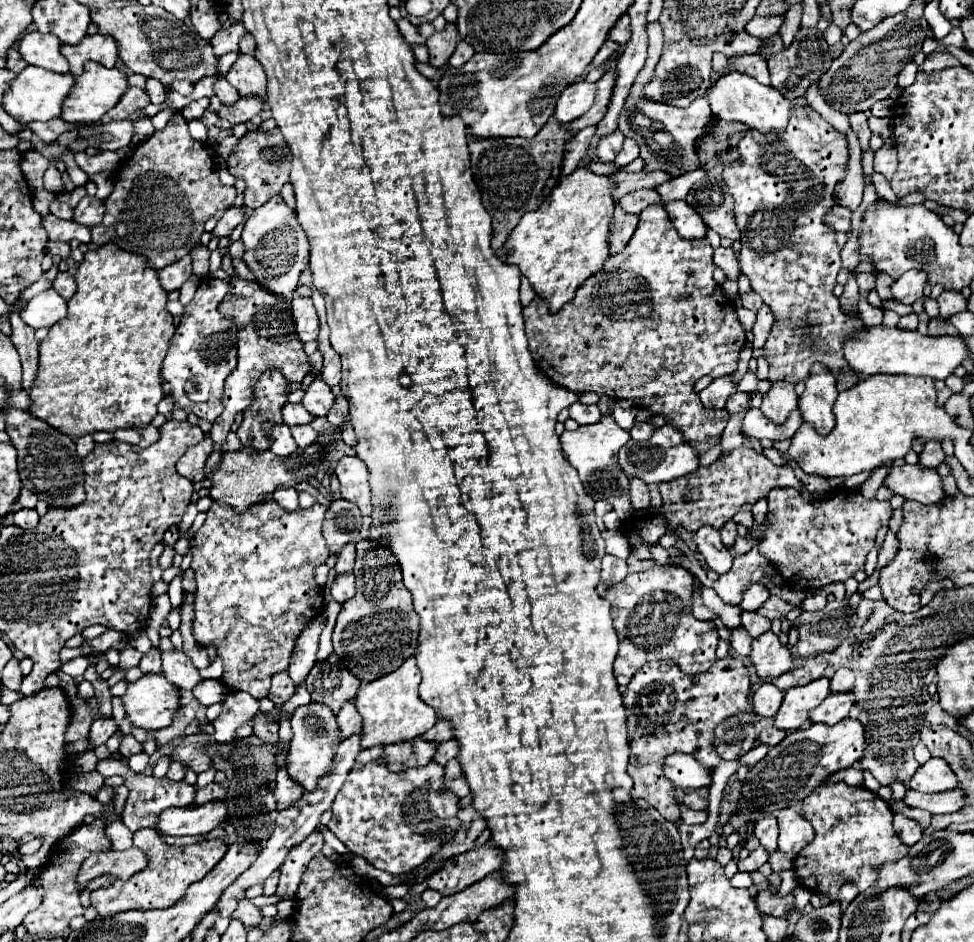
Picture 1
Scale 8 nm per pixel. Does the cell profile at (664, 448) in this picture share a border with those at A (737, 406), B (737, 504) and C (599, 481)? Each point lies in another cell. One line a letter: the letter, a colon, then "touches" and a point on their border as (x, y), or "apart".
A: apart
B: touches (679, 476)
C: touches (618, 460)

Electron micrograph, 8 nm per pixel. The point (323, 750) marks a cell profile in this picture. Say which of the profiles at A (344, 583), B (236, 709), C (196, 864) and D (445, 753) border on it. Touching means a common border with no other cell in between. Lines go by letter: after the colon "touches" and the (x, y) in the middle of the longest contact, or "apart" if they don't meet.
A: apart
B: apart
C: apart
D: apart

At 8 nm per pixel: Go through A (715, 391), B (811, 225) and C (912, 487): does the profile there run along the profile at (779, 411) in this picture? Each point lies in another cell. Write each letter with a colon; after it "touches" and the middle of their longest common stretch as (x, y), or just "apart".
A: apart
B: touches (785, 381)
C: apart

